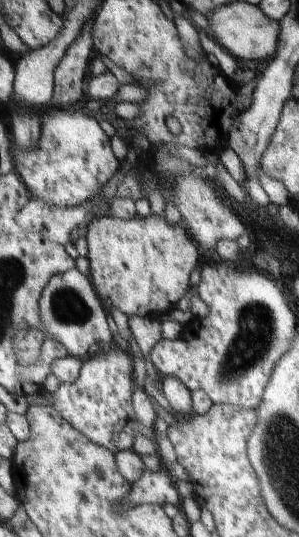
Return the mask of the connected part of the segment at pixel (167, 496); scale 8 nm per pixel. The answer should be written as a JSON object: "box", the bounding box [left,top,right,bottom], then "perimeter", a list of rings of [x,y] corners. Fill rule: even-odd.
{"box":[115,466,181,514],"perimeter":[[[163,466],[156,472],[144,471],[144,474],[131,485],[131,491],[120,501],[115,501],[119,507],[117,514],[123,514],[126,510],[140,504],[161,504],[165,502],[181,507],[179,491],[175,487],[173,475]]]}

